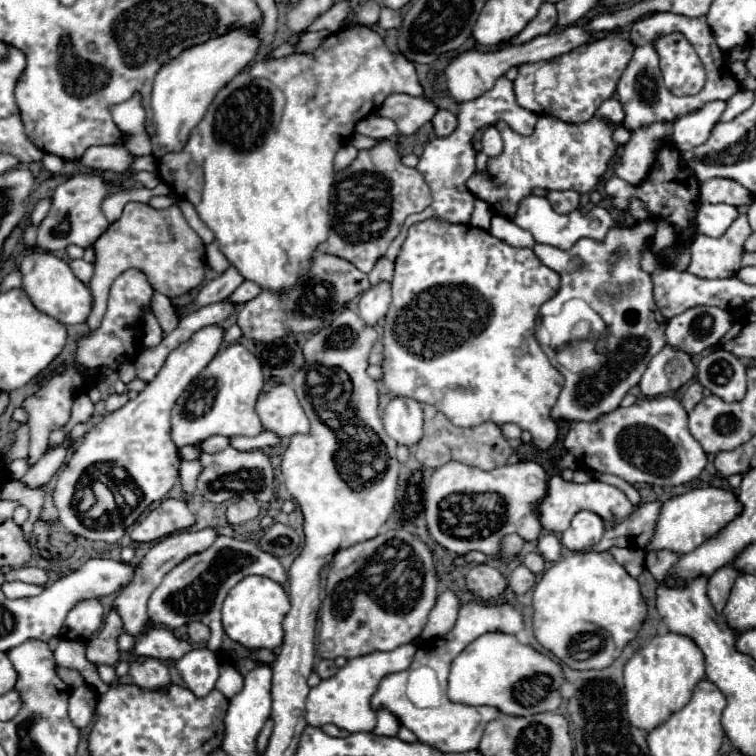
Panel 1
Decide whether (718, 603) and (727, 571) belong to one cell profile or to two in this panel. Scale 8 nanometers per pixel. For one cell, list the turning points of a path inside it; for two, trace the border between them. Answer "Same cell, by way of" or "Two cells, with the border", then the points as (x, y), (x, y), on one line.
Same cell, by way of (723, 587)

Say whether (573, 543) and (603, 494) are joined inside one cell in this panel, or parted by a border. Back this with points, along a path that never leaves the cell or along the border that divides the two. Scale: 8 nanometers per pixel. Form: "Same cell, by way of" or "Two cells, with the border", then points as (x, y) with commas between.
Two cells, with the border (559, 535), (569, 528), (573, 517), (581, 511), (596, 513), (607, 525)

